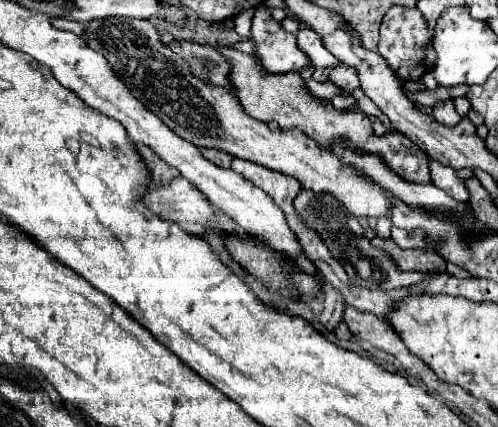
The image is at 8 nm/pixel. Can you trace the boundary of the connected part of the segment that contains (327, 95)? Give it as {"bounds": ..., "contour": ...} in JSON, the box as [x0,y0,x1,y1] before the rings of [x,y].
{"bounds":[305,79,337,99],"contour":[[[313,79],[305,81],[307,83],[307,89],[315,95],[315,97],[323,97],[323,99],[331,99],[333,95],[337,95],[337,87],[331,85],[331,83],[317,83]]]}

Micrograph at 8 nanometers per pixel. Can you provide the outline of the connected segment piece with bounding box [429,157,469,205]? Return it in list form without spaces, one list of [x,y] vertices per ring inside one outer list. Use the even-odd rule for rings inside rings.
[[[429,157],[429,171],[431,171],[431,181],[445,193],[449,193],[453,199],[469,205],[469,193],[465,187],[465,181],[457,177],[455,169],[449,169],[447,165],[439,165],[439,161]]]

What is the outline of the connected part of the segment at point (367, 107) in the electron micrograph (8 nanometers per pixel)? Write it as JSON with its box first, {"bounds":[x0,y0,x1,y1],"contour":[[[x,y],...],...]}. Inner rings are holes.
{"bounds":[351,89,393,131],"contour":[[[355,89],[351,95],[353,95],[353,97],[357,97],[357,101],[359,101],[359,109],[361,109],[365,115],[377,117],[377,119],[385,125],[385,129],[387,129],[387,131],[393,131],[391,121],[387,119],[387,115],[385,115],[385,113],[381,113],[381,109],[379,109],[379,107],[369,99],[369,97],[365,97],[365,93],[363,93],[361,89]]]}

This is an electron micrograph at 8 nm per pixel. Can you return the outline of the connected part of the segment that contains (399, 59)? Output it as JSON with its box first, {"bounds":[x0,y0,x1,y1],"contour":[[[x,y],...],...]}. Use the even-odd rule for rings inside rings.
{"bounds":[377,5,437,81],"contour":[[[395,5],[393,9],[389,9],[389,13],[385,13],[379,33],[381,33],[381,39],[379,39],[377,49],[399,79],[419,81],[423,77],[423,73],[433,71],[435,57],[437,57],[437,53],[433,49],[433,33],[429,33],[427,21],[419,9],[415,9],[415,7],[401,9],[399,5]],[[423,63],[425,63],[425,67],[423,67]]]}

